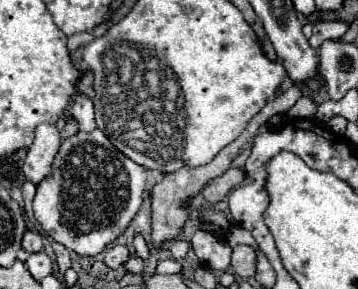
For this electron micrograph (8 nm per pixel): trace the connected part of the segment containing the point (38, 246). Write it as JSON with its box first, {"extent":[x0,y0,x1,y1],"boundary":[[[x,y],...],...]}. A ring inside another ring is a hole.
{"extent":[23,231,43,253],"boundary":[[[27,231],[25,237],[23,237],[23,249],[25,249],[27,253],[43,251],[43,237],[41,237],[41,233],[37,233],[37,231]]]}

